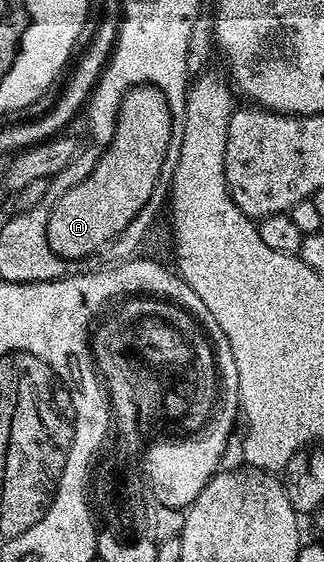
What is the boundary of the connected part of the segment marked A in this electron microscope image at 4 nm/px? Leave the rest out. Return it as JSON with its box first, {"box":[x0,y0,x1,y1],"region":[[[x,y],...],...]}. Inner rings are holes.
{"box":[47,84,175,262],"region":[[[138,84],[126,92],[123,102],[117,111],[117,125],[111,142],[105,147],[105,153],[99,158],[95,170],[83,178],[75,186],[67,188],[65,192],[52,201],[47,218],[47,246],[56,256],[61,257],[66,262],[81,260],[84,256],[89,256],[92,252],[97,252],[100,248],[108,249],[113,241],[147,206],[147,198],[151,198],[151,190],[155,190],[157,183],[163,179],[161,172],[165,168],[165,159],[170,159],[169,143],[175,140],[175,123],[173,111],[169,109],[167,98],[161,93],[161,89],[153,84]]]}

